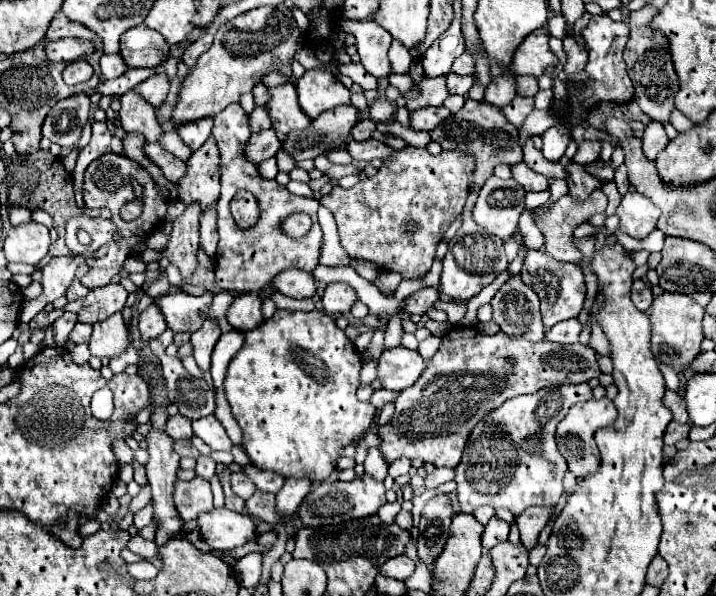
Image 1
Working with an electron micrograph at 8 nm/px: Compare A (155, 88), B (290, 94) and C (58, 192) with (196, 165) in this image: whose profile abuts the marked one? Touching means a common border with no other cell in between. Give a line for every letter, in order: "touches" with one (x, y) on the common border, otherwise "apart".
A: apart
B: apart
C: apart

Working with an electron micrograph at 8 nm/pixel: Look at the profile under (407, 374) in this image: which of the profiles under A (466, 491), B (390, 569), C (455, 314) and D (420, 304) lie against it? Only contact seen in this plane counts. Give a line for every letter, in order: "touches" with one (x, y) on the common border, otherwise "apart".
A: apart
B: apart
C: apart
D: apart

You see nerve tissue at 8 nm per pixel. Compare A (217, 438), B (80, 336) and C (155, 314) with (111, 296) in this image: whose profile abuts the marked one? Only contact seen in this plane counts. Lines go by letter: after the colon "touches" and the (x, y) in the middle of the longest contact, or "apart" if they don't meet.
A: apart
B: touches (85, 322)
C: apart

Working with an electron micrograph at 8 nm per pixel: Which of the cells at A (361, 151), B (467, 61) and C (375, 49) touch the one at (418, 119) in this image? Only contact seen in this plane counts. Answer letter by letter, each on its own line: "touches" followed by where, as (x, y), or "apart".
A: apart
B: apart
C: apart

